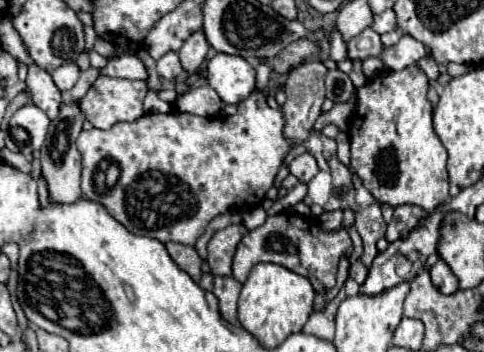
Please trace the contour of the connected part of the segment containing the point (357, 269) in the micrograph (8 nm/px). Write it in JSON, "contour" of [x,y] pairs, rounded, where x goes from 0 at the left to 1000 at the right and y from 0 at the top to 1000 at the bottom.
{"contour":[[[736,739],[736,744],[727,744],[723,750],[723,761],[719,761],[719,784],[723,790],[731,790],[740,807],[748,807],[752,801],[752,790],[756,790],[756,756],[744,744],[744,739]]]}

